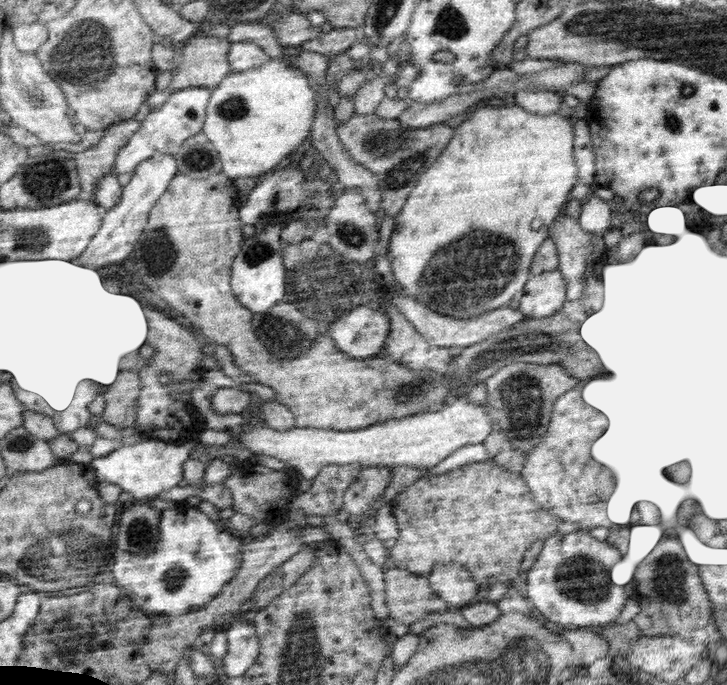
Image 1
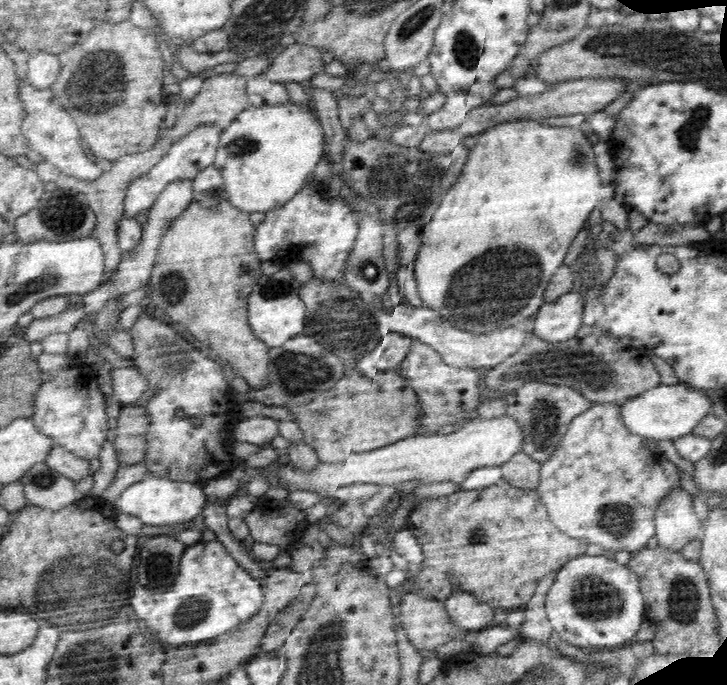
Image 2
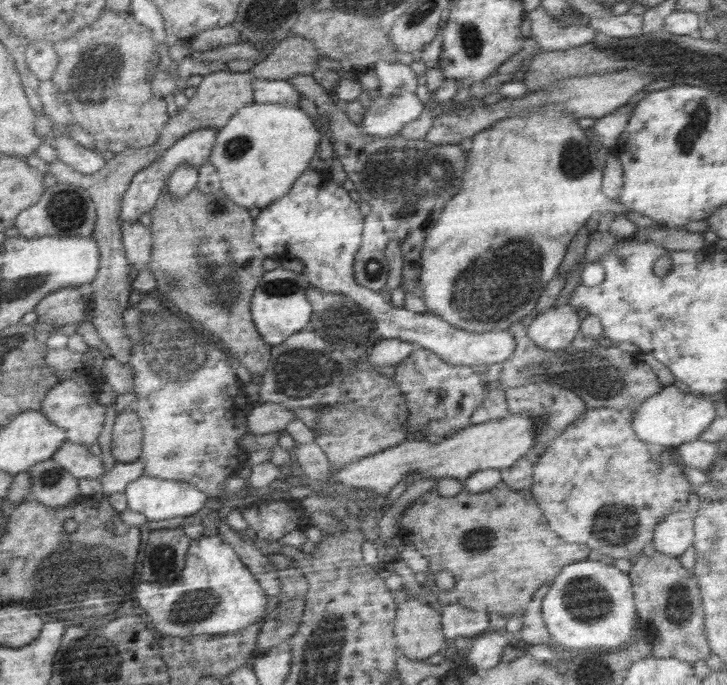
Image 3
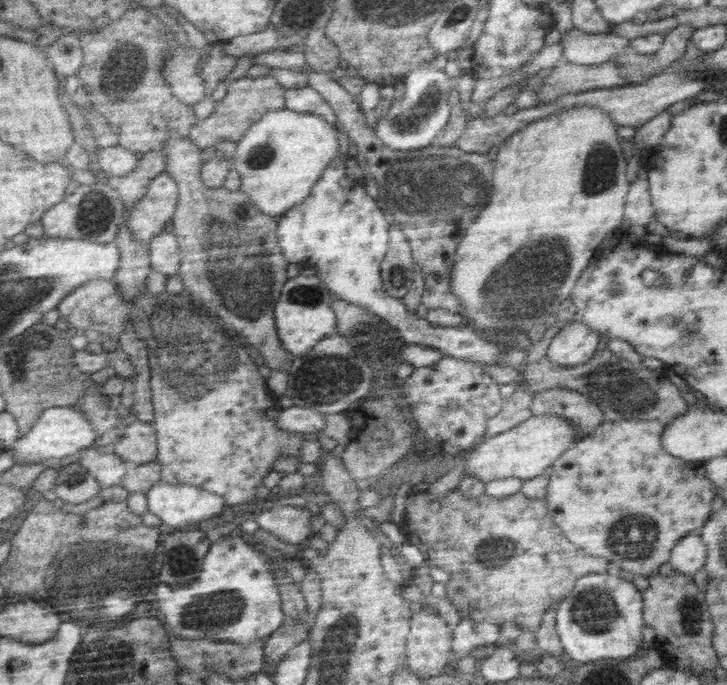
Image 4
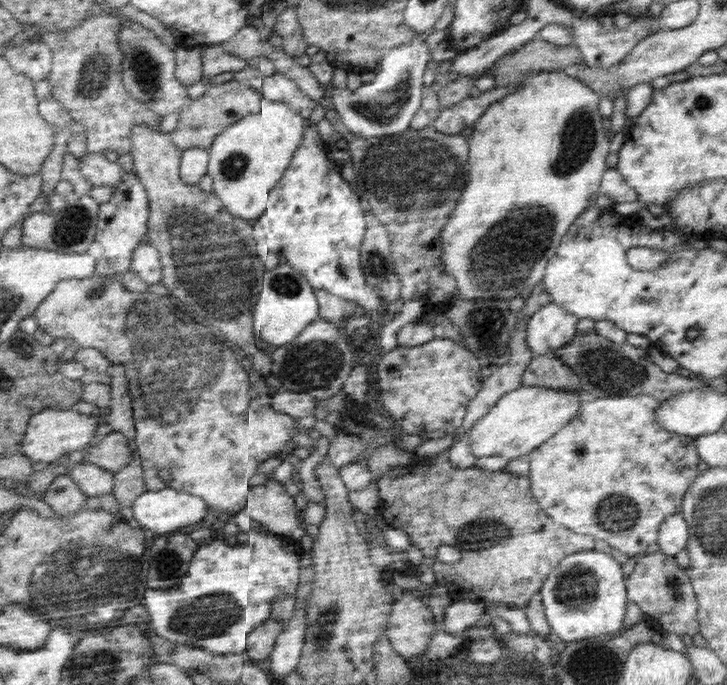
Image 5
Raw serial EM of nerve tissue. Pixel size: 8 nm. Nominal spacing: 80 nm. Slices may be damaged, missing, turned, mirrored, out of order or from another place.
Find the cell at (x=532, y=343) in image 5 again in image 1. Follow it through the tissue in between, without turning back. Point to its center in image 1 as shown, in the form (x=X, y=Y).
(x=543, y=296)

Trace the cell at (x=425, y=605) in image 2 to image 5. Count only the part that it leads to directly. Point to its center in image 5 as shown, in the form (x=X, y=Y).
(x=411, y=630)

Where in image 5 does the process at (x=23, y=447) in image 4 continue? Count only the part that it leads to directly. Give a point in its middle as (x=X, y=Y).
(x=53, y=433)

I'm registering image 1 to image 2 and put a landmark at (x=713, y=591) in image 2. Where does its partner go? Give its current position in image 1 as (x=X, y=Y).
(x=693, y=569)

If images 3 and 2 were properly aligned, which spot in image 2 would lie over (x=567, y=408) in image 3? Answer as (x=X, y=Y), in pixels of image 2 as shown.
(x=568, y=403)

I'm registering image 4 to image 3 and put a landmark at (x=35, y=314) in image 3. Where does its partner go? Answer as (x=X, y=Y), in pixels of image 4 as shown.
(x=57, y=313)

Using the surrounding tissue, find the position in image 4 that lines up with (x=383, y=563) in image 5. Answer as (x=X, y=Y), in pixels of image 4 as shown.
(x=398, y=578)

